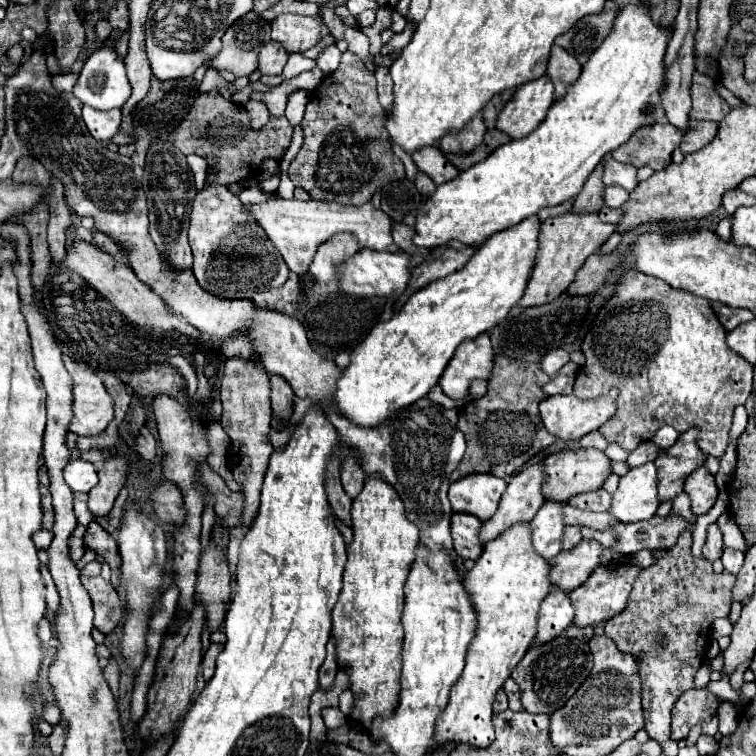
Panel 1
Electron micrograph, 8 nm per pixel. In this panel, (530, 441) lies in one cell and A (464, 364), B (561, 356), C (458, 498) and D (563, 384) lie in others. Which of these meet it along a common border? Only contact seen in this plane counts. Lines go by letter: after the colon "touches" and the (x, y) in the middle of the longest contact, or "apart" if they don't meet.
A: touches (492, 368)
B: touches (544, 370)
C: touches (481, 473)
D: touches (541, 387)

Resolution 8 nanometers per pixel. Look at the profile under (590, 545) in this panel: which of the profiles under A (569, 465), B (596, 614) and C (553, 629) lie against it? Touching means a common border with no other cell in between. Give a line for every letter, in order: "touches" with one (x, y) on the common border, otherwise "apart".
A: apart
B: touches (586, 580)
C: touches (560, 588)

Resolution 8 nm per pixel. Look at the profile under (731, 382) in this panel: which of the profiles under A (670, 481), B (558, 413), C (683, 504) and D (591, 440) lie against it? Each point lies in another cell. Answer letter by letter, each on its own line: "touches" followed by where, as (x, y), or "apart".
A: touches (696, 438)
B: touches (590, 398)
C: apart
D: touches (604, 436)

